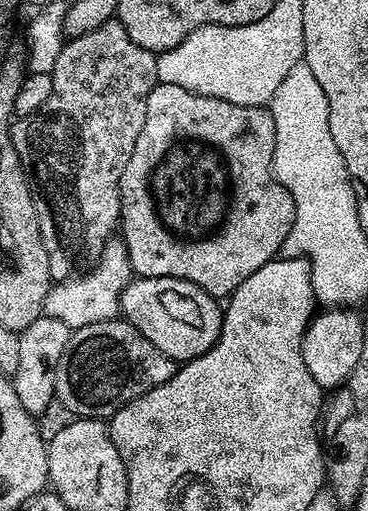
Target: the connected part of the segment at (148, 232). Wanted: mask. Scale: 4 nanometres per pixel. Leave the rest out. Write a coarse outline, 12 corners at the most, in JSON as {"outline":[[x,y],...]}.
{"outline":[[179,84],[121,177],[134,275],[228,299],[281,254],[275,120]]}

